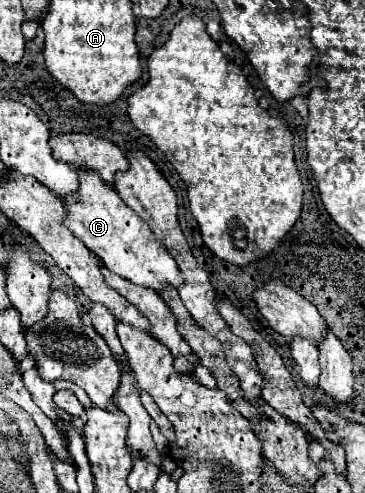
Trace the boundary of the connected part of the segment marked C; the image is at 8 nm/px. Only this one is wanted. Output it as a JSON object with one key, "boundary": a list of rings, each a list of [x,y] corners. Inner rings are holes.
{"boundary":[[[76,171],[80,175],[80,191],[78,195],[62,199],[68,207],[64,225],[104,263],[104,267],[128,279],[130,283],[152,289],[156,293],[162,293],[166,287],[180,289],[180,285],[184,285],[184,277],[172,255],[164,249],[162,243],[156,241],[150,227],[140,217],[136,217],[134,211],[120,199],[120,195],[104,181],[100,181],[94,171]]]}

